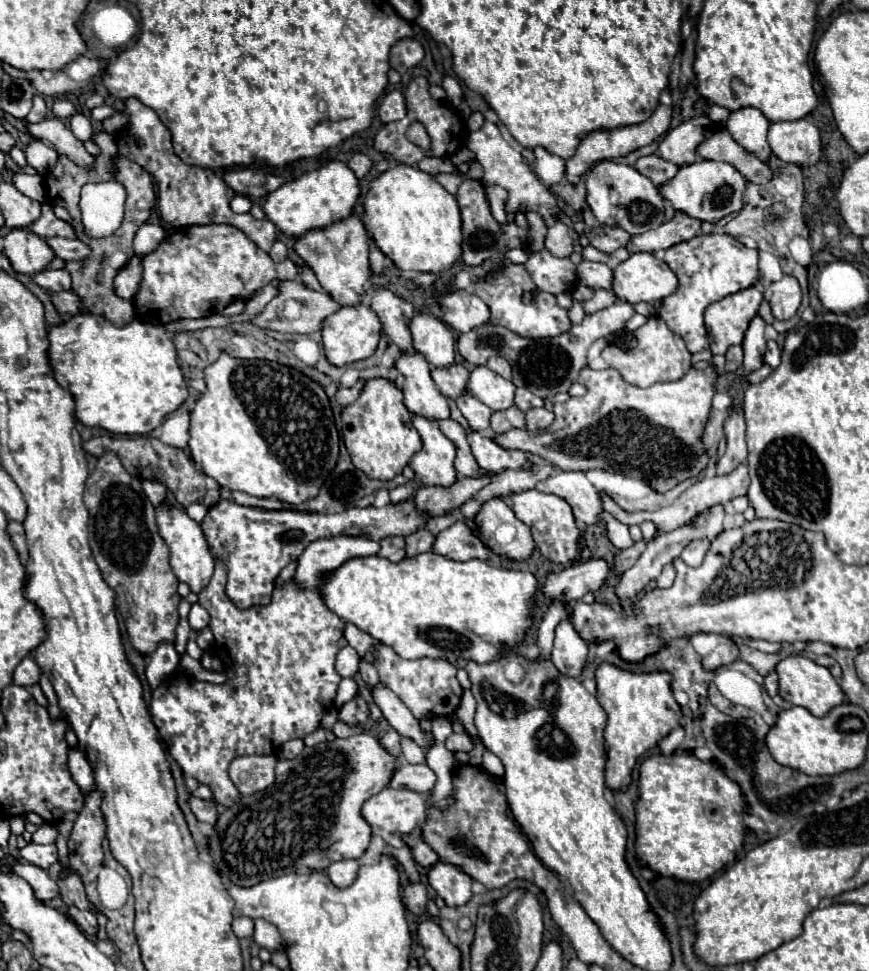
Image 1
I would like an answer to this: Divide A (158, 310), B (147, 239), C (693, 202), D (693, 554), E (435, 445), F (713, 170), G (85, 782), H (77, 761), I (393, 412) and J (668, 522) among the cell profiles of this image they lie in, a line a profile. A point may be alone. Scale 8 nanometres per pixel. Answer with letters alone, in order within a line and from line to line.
A
B
C F
D
E
G H
I
J

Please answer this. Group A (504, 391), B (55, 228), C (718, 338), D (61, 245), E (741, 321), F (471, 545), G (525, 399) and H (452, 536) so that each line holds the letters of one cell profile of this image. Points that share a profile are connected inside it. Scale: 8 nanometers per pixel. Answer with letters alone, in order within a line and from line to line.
A
B
C E
D
F H
G

